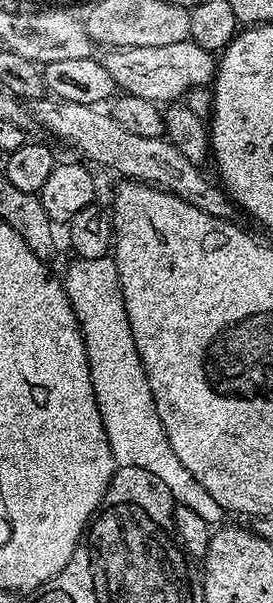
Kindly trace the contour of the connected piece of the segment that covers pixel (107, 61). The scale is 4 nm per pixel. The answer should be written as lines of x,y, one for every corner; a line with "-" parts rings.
191,39
172,42
168,46
107,47
103,52
106,53
101,53
100,59
104,70
112,74
115,89
128,96
151,100
159,106
181,101
194,88
207,87
216,71
215,53
205,52

